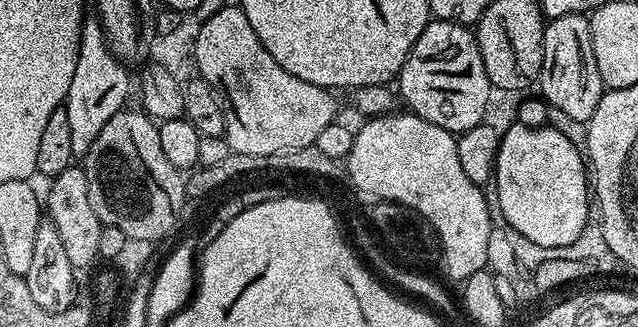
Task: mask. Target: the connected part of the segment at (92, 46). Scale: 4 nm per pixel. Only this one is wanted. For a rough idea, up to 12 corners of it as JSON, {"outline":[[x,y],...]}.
{"outline":[[83,20],[64,102],[75,158],[85,158],[132,93],[102,24]]}

